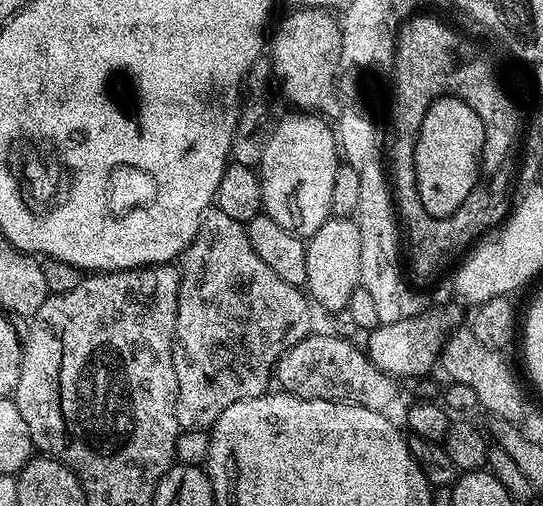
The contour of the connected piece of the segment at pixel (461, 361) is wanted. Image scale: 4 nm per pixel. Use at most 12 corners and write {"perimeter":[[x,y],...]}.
{"perimeter":[[451,330],[440,367],[488,397],[491,416],[523,418],[522,391],[503,352]]}

